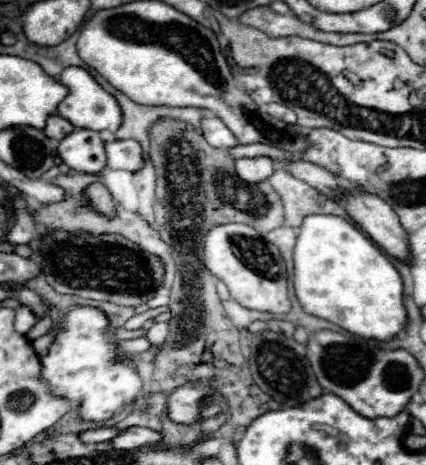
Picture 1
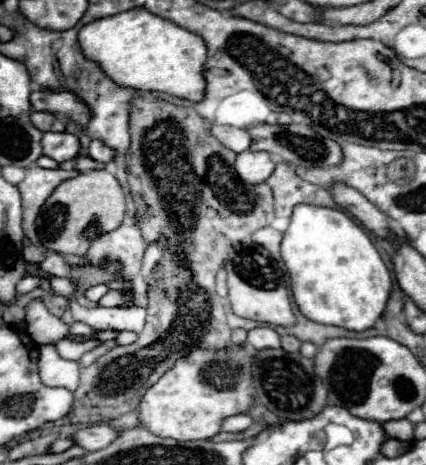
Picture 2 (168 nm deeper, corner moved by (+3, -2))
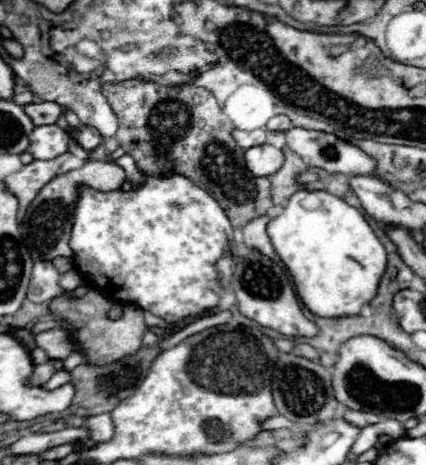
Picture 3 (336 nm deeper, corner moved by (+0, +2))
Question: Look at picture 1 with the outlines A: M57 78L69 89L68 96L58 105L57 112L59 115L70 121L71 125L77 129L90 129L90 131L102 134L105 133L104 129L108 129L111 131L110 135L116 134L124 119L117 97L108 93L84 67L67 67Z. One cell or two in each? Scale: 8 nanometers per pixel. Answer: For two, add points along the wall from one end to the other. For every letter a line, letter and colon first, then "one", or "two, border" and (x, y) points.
A: one

